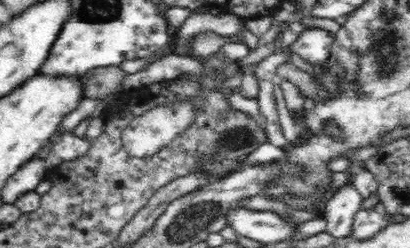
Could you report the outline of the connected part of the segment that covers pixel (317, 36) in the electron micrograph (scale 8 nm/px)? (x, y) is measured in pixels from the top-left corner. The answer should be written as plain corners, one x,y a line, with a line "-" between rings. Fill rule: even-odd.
312,26
300,32
289,48
312,66
321,65
330,54
333,40
328,30

